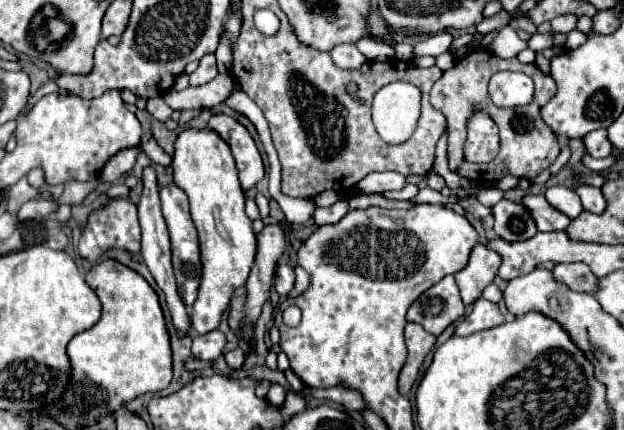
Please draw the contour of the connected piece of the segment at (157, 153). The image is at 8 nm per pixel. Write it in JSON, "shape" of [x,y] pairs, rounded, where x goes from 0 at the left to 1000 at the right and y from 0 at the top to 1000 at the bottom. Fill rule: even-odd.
{"shape":[[[245,323],[239,333],[232,333],[232,337],[226,337],[226,347],[229,347],[229,356],[236,356],[236,365],[242,374],[248,374],[255,384],[271,384],[274,379],[274,360],[268,360]]]}

